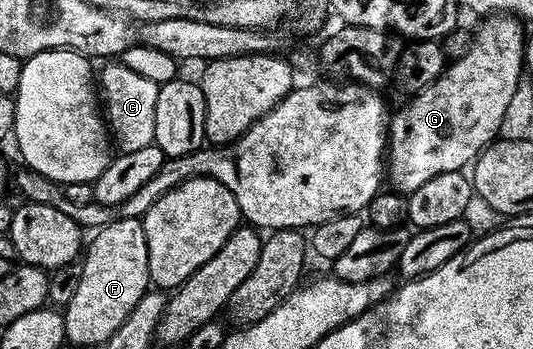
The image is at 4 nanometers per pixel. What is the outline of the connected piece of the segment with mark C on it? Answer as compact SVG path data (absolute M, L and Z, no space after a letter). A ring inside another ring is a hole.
M114 59L106 65L96 77L96 85L100 90L100 105L104 110L104 120L108 132L118 153L140 151L140 147L154 144L156 135L156 99L158 85L152 79L144 79L136 71L124 67L121 60Z

